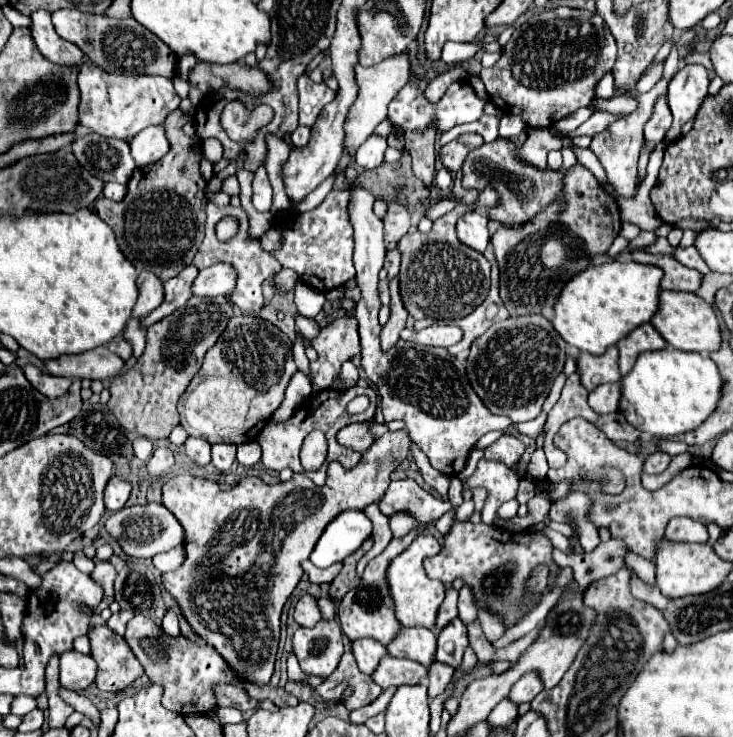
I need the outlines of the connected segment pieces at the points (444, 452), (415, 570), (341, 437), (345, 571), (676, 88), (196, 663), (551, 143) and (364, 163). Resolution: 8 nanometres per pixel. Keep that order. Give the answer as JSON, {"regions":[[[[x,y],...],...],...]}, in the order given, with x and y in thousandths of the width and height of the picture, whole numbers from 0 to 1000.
{"regions":[[[[482,254],[479,256],[479,278],[473,281],[476,289],[479,289],[479,305],[482,305],[482,313],[484,313],[482,354],[484,354],[484,365],[487,365],[487,384],[490,384],[490,392],[492,392],[492,406],[487,411],[487,419],[484,419],[484,430],[490,436],[490,455],[492,455],[492,484],[495,484],[492,495],[495,495],[495,503],[498,503],[503,517],[514,522],[514,531],[520,536],[525,574],[533,574],[533,571],[542,571],[542,569],[553,571],[561,596],[585,620],[591,636],[618,647],[618,645],[626,645],[632,639],[648,601],[662,588],[667,588],[673,582],[683,582],[683,585],[692,582],[697,577],[697,569],[694,566],[678,566],[678,563],[670,563],[664,558],[659,544],[648,536],[648,531],[640,522],[640,514],[634,509],[634,495],[626,493],[618,482],[613,482],[610,474],[577,471],[577,468],[569,468],[569,465],[561,465],[561,463],[544,463],[533,476],[520,474],[520,468],[517,468],[520,441],[517,441],[517,433],[514,433],[520,411],[517,411],[517,403],[514,403],[514,384],[517,384],[514,373],[523,362],[523,351],[525,351],[528,338],[525,338],[525,330],[523,330],[523,300],[514,297],[506,286],[509,273],[512,273],[512,265],[506,259],[492,256],[492,254]]],[[[569,726],[563,731],[563,737],[547,750],[542,753],[531,772],[528,772],[528,786],[531,786],[531,796],[539,813],[539,834],[544,840],[544,845],[550,851],[580,851],[580,853],[593,853],[596,845],[596,826],[602,821],[602,815],[607,813],[607,796],[602,788],[591,788],[583,783],[580,769],[577,769],[577,758],[591,756],[602,748],[602,739],[596,737],[596,731],[591,726]]],[[[495,571],[495,574],[479,574],[473,579],[462,583],[458,593],[460,598],[476,609],[482,609],[497,615],[506,607],[506,601],[512,598],[509,588],[503,585],[503,577],[509,571]]],[[[501,731],[482,753],[476,753],[476,756],[468,761],[468,772],[465,772],[465,777],[460,780],[460,786],[452,791],[452,799],[449,799],[449,807],[452,807],[457,815],[462,815],[473,802],[479,802],[479,799],[484,799],[484,796],[490,794],[490,788],[487,788],[487,783],[484,783],[484,767],[487,767],[487,761],[490,761],[506,742],[509,742],[509,734]]],[[[935,88],[913,113],[913,145],[918,153],[918,170],[910,178],[905,194],[924,191],[929,183],[929,172],[943,164],[959,134],[965,132],[965,118],[967,118],[967,99],[959,88]]],[[[184,834],[173,848],[171,867],[173,867],[179,883],[184,886],[184,891],[190,894],[190,900],[198,905],[198,916],[203,919],[203,924],[225,932],[222,959],[231,965],[239,965],[247,970],[285,967],[296,959],[296,951],[291,943],[293,932],[307,929],[307,927],[329,929],[340,946],[370,948],[378,959],[400,957],[400,943],[392,940],[389,935],[370,932],[370,929],[332,929],[332,924],[326,924],[326,919],[321,919],[321,913],[315,913],[315,905],[310,902],[310,897],[304,897],[304,891],[293,881],[288,881],[288,875],[263,872],[261,867],[255,867],[250,862],[233,864],[203,837]]],[[[724,175],[719,183],[719,191],[705,202],[705,213],[719,218],[722,224],[730,224],[733,229],[746,227],[746,208],[749,202],[765,202],[768,194],[763,186],[749,183],[746,175]]],[[[506,183],[487,205],[484,218],[495,229],[512,229],[523,221],[523,208],[528,202],[528,191],[517,183]]]]}

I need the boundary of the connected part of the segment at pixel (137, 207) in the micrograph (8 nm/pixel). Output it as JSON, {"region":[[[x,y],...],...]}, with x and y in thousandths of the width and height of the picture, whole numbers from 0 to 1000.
{"region":[[[244,148],[225,161],[228,189],[233,202],[214,221],[192,227],[181,235],[173,256],[173,267],[165,275],[135,267],[130,273],[130,292],[138,294],[160,319],[160,330],[168,346],[184,360],[187,368],[209,368],[220,381],[239,376],[252,360],[258,360],[277,327],[280,311],[280,278],[277,262],[280,243],[274,240],[269,221],[274,218],[271,202],[263,197],[263,186],[255,186],[247,172],[258,164]]]}

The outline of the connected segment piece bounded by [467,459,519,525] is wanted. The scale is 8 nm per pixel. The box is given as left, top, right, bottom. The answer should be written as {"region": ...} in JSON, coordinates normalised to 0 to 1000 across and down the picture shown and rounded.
{"region":[[[656,623],[651,628],[651,636],[648,642],[637,650],[637,658],[643,661],[656,661],[662,658],[664,664],[664,680],[662,680],[662,688],[656,693],[656,704],[659,710],[670,712],[673,704],[678,701],[678,691],[683,682],[700,677],[705,672],[705,658],[708,658],[708,647],[705,642],[681,628],[681,626],[664,626],[664,623]]]}

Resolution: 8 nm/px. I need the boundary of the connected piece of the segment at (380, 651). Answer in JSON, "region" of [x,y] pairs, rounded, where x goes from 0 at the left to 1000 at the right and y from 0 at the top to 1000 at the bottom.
{"region":[[[487,867],[482,872],[482,889],[487,894],[490,908],[495,913],[506,916],[512,910],[512,905],[517,902],[517,897],[528,889],[528,878],[512,867]]]}

